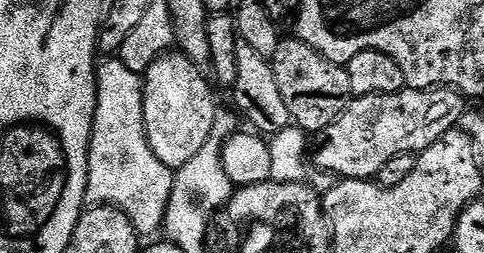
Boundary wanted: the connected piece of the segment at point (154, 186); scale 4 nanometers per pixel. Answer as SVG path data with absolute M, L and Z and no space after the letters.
M120 58L104 60L97 70L97 108L93 122L93 136L89 146L86 204L94 207L118 207L137 228L160 232L168 201L172 195L174 172L157 159L148 143L144 127L144 78L137 75Z

